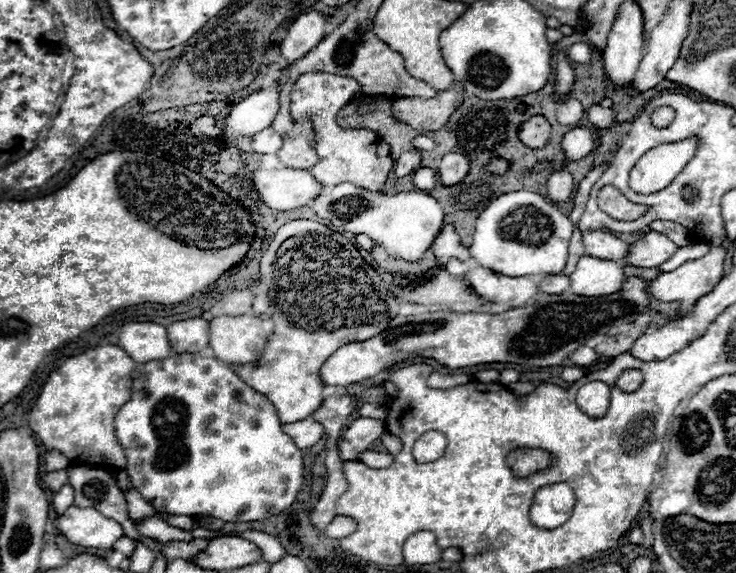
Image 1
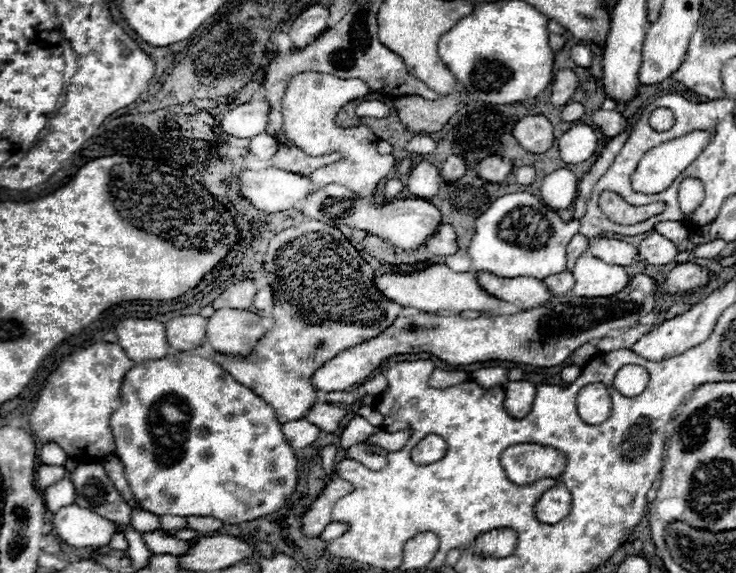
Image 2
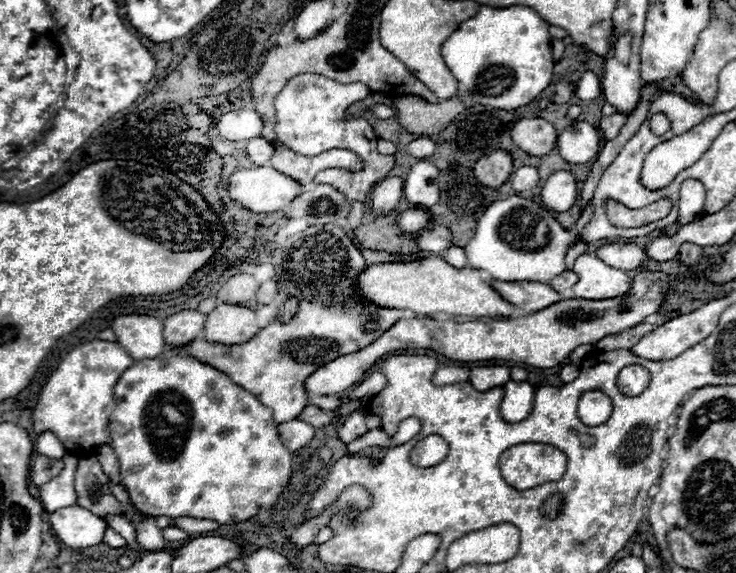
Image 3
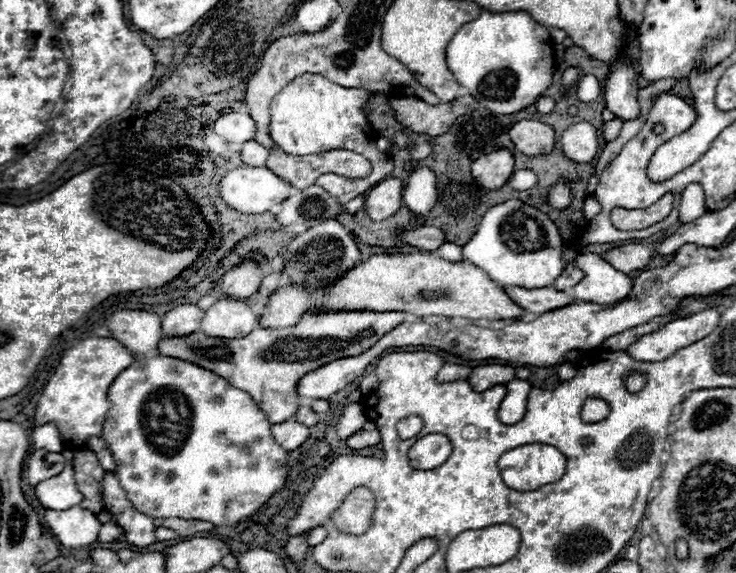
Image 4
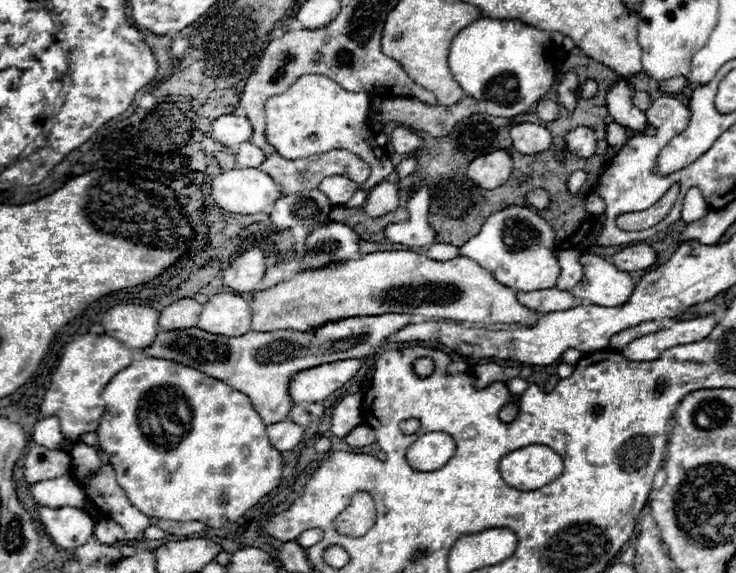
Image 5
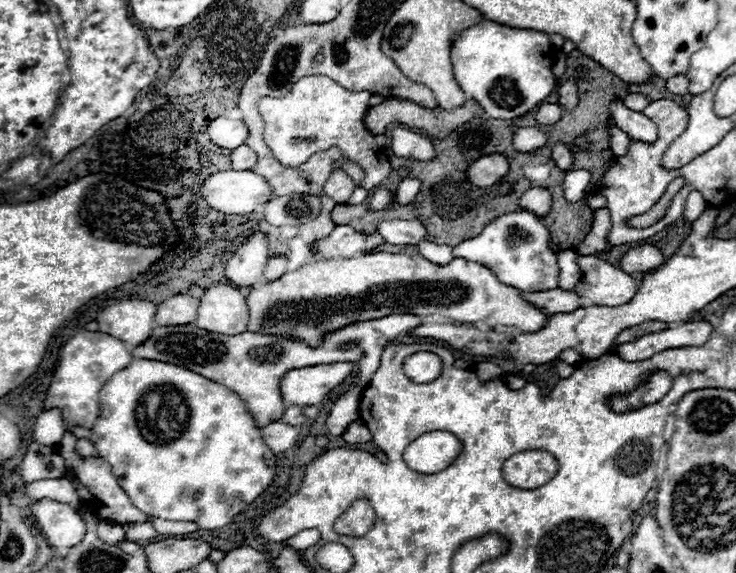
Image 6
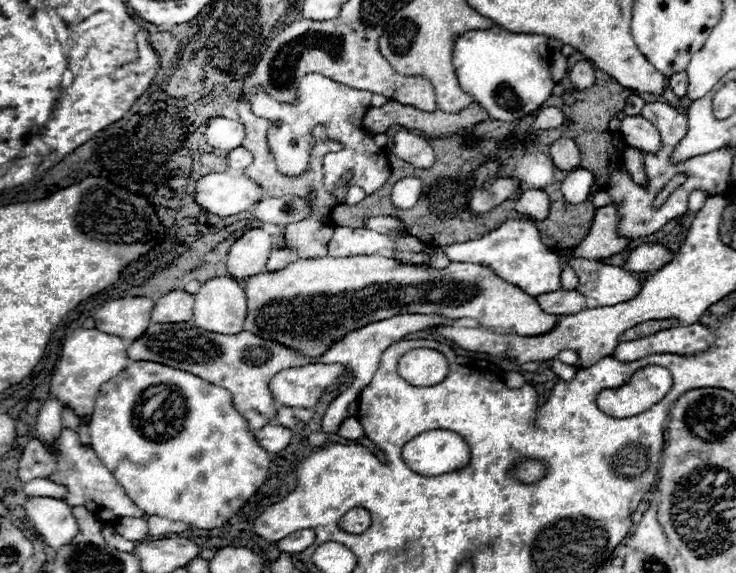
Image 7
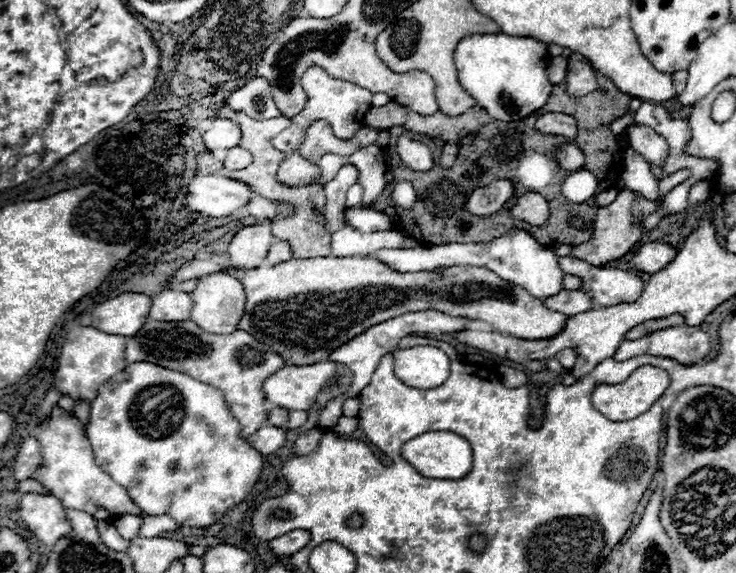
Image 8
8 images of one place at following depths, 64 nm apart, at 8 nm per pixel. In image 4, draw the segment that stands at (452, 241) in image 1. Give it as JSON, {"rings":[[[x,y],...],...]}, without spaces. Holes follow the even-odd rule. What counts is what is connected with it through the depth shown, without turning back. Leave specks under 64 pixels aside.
{"rings":[[[414,224],[414,228],[406,230],[402,240],[410,246],[416,246],[420,250],[426,250],[426,252],[436,252],[442,244],[446,244],[446,234],[444,230],[440,228],[430,228],[430,226],[420,226],[420,224]]]}

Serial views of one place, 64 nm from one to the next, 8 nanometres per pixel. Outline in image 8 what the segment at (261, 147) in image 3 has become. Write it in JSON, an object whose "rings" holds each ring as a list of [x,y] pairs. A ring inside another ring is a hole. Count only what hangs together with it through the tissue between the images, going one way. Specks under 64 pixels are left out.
{"rings":[[[240,146],[230,148],[228,154],[226,154],[226,158],[224,158],[224,166],[226,166],[228,170],[242,170],[242,168],[246,168],[248,164],[252,164],[252,154],[250,154],[248,150],[240,148]]]}

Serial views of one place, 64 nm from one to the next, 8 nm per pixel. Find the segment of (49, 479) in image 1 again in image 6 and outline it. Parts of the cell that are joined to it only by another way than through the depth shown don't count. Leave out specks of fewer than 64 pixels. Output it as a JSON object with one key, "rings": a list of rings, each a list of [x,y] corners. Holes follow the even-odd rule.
{"rings":[[[32,442],[24,454],[20,474],[26,484],[44,480],[44,478],[60,478],[64,476],[64,458],[48,446]]]}

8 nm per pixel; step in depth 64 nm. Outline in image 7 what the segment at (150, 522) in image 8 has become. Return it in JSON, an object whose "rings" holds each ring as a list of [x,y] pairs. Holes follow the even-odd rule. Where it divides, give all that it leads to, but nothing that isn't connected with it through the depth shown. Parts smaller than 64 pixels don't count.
{"rings":[[[148,516],[146,518],[148,528],[150,528],[150,536],[158,536],[158,534],[174,534],[174,532],[184,532],[190,528],[190,524],[186,522],[172,522],[160,516]]]}

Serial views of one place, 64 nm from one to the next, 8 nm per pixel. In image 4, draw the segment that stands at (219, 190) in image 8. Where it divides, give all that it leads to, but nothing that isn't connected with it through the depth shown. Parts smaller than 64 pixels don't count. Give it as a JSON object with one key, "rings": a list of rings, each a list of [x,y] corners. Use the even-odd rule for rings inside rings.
{"rings":[[[266,166],[230,170],[220,182],[220,196],[238,212],[272,212],[294,194],[294,188]]]}

